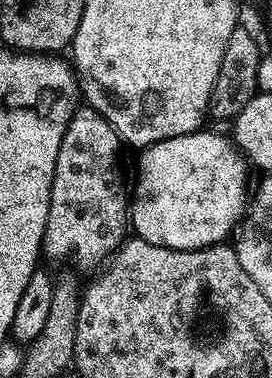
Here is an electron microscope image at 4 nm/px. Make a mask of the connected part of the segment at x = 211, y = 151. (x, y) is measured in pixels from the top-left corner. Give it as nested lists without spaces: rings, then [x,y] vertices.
[[[201,128],[194,134],[174,136],[170,140],[156,142],[139,151],[140,163],[136,166],[136,186],[130,190],[130,226],[135,237],[155,246],[165,246],[175,250],[197,250],[214,246],[237,229],[244,217],[246,203],[250,198],[248,174],[244,171],[245,161],[227,137],[207,134]]]

